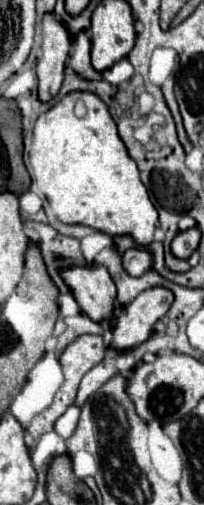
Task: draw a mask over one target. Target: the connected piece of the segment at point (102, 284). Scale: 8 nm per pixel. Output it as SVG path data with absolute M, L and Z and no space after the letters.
M103 265L67 267L59 273L87 317L97 323L101 319L111 321L111 311L117 301L117 289L109 271Z

